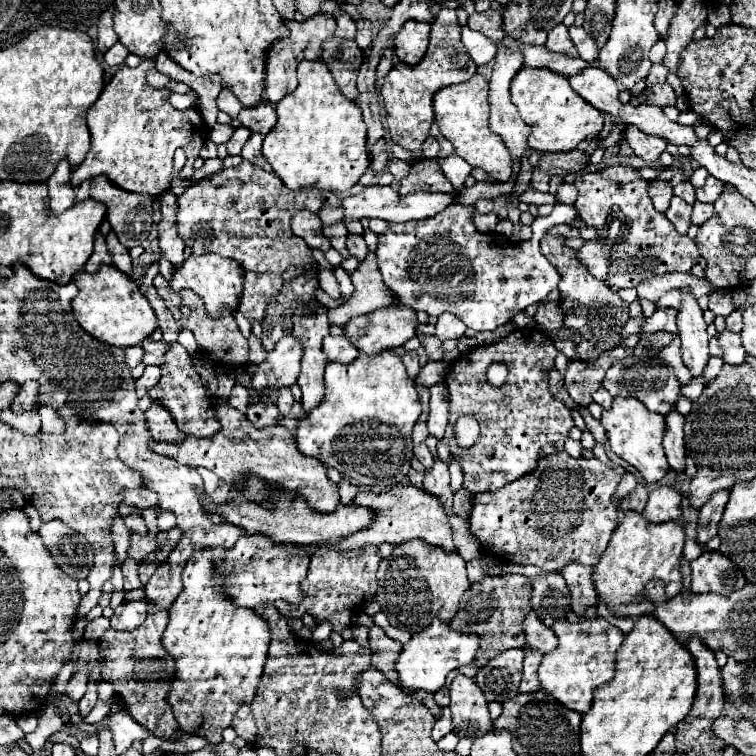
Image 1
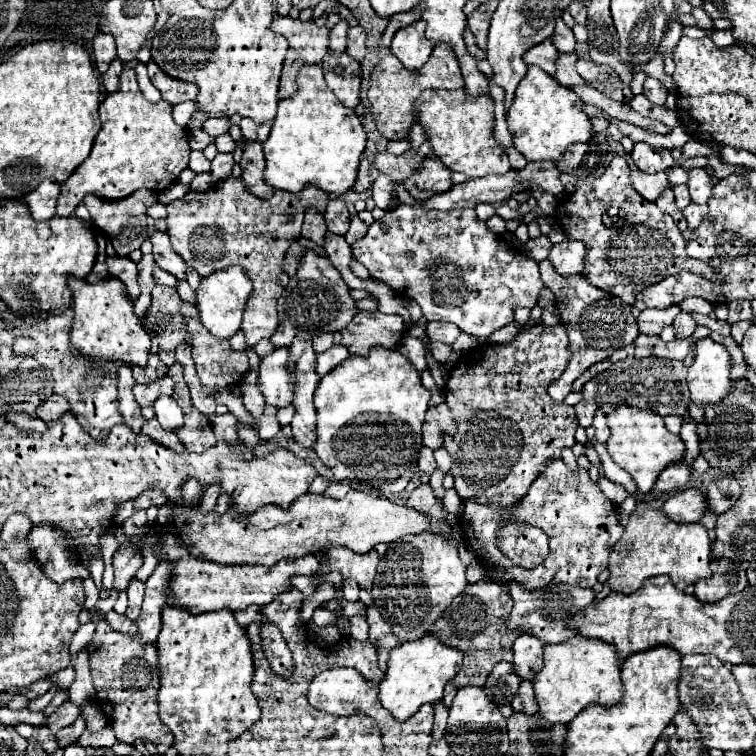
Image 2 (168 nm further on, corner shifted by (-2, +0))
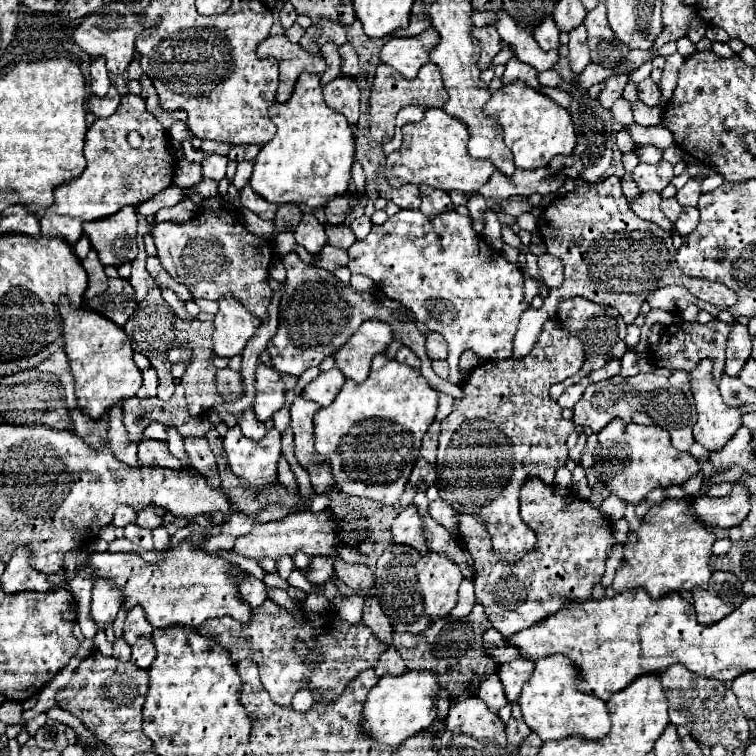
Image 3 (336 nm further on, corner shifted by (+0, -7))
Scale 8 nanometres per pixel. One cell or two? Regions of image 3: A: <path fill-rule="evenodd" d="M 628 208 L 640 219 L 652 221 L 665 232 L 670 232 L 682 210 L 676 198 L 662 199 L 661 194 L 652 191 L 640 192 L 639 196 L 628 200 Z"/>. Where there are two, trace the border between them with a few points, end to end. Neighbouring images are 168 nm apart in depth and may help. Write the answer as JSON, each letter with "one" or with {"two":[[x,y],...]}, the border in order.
{"A":{"two":[[662,199],[659,203],[659,208],[674,223]]}}

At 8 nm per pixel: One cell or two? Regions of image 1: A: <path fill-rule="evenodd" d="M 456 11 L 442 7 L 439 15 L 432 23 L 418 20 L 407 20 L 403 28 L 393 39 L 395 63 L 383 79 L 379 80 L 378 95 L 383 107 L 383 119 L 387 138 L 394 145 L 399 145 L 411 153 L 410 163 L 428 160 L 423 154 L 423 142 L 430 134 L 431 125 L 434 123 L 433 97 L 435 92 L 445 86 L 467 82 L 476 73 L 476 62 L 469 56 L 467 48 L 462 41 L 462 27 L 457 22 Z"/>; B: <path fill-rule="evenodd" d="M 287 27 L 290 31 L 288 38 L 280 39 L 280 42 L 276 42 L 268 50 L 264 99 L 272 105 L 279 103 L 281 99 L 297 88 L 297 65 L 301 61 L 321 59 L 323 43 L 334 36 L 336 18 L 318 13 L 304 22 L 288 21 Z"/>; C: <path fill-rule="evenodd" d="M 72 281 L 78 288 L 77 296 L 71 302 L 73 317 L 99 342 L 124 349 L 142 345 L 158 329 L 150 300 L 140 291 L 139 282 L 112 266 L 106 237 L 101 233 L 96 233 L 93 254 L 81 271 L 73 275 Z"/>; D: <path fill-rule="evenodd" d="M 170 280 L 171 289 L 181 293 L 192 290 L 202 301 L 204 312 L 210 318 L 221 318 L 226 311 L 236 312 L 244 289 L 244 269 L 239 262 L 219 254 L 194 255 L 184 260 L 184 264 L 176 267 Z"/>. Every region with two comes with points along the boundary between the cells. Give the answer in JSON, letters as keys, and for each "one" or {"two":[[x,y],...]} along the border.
{"A":{"two":[[431,23],[427,47],[422,58],[413,64],[395,60]]},"B":"one","C":{"two":[[111,265],[104,264],[94,273],[81,269]]},"D":"one"}

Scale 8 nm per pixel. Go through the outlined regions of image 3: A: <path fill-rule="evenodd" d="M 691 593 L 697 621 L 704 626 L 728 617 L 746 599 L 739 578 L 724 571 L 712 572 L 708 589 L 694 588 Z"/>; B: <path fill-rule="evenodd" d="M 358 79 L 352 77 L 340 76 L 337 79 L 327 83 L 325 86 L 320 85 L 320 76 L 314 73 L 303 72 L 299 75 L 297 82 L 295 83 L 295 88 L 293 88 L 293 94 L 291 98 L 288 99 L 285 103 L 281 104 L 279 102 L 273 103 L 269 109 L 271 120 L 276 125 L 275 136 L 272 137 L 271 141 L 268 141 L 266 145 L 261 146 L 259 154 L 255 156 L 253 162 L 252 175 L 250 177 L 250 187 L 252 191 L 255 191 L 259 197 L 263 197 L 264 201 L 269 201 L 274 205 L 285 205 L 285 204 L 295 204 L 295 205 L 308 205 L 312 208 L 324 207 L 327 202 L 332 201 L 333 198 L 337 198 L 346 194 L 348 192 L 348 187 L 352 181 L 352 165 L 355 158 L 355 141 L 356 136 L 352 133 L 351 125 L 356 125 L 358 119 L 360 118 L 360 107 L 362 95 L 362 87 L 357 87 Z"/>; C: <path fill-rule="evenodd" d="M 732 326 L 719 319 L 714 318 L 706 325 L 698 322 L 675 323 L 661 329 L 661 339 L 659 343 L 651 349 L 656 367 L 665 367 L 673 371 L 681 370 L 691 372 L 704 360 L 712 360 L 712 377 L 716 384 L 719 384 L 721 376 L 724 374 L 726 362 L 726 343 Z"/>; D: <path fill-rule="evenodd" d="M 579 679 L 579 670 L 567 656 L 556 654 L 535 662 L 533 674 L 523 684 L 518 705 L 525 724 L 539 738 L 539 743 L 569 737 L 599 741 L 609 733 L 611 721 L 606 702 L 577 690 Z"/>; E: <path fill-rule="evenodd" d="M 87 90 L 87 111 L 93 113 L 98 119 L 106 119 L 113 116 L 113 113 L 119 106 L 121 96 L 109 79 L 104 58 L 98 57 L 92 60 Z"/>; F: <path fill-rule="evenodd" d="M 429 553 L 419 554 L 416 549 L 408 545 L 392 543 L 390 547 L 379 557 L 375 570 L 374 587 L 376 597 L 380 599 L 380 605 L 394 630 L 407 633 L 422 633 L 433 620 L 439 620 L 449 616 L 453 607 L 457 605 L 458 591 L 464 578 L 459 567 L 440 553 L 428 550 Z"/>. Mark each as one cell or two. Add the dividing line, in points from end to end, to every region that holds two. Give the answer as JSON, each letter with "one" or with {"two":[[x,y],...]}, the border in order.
{"A":"one","B":{"two":[[322,86],[323,99],[331,108],[338,111],[350,125]]},"C":"one","D":"one","E":{"two":[[111,84],[105,96],[88,96]]},"F":"one"}

